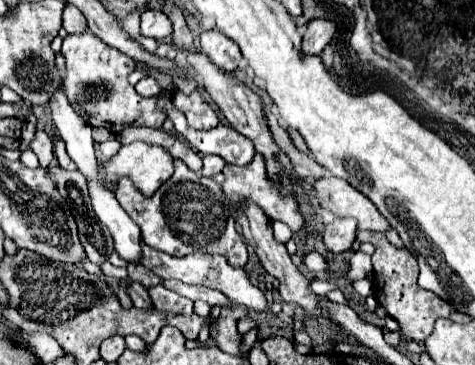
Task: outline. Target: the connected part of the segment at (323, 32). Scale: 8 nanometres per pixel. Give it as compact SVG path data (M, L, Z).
M315 18L305 26L303 32L303 50L305 54L321 54L321 50L331 42L333 34L337 30L337 24L333 20Z

